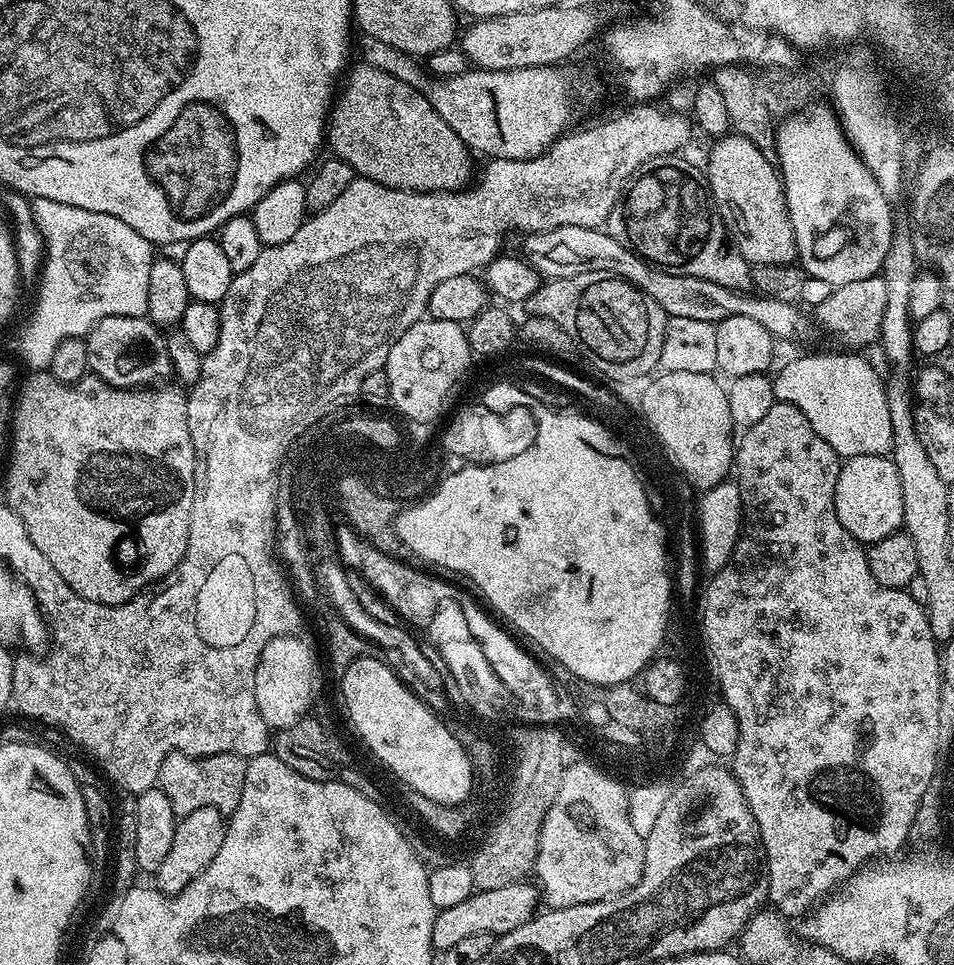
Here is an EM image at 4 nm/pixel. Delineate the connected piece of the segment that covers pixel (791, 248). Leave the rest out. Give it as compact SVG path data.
M737 134L721 136L713 144L708 152L706 183L716 214L734 247L752 266L793 263L797 259L796 239L777 165L764 157L765 149Z

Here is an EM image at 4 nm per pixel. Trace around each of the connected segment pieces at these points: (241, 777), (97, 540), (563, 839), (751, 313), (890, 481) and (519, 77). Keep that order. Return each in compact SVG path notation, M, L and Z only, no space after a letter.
M171 752L158 770L158 787L166 798L170 798L170 806L176 811L177 817L190 814L190 810L202 810L202 806L231 814L242 798L247 765L248 760L238 754L187 756L181 752Z
M36 370L24 385L19 385L14 396L11 412L10 451L8 473L4 476L4 496L8 507L22 518L30 542L38 546L39 552L50 561L50 566L62 574L62 578L82 598L99 604L125 604L139 596L145 588L161 581L180 565L186 554L190 538L190 510L194 510L196 493L196 455L194 442L190 438L188 421L188 397L185 389L149 386L146 388L115 388L105 380L91 374L73 384L63 384L54 378L51 371Z
M572 762L565 767L558 794L542 822L534 865L534 880L543 903L548 908L565 908L593 904L599 900L613 900L623 892L633 891L636 883L642 878L644 838L638 836L631 822L629 789L624 789L615 778L617 777L609 774L603 767L589 768L585 762Z
M558 226L554 230L525 235L523 240L523 259L527 260L530 266L534 266L534 270L538 270L541 277L549 280L570 278L574 274L586 274L587 272L605 272L606 274L621 276L623 280L631 282L635 288L641 288L647 296L654 298L654 302L658 302L658 306L662 306L662 310L667 316L673 316L674 318L694 318L698 322L710 322L714 325L720 324L726 318L734 318L735 316L751 318L753 322L758 322L762 326L766 326L766 330L770 335L780 342L783 342L783 340L808 340L812 336L812 328L814 329L813 317L809 313L807 316L803 312L805 309L800 304L778 302L774 298L766 298L759 294L749 294L744 290L718 286L718 282L706 282L706 278L690 278L682 274L670 274L666 270L647 264L645 260L638 258L638 254L626 250L626 246L622 246L622 242L615 240L603 227Z
M862 454L847 457L840 465L838 482L834 486L834 510L838 514L838 522L842 522L848 533L865 546L874 545L879 540L901 531L904 528L902 478L898 474L895 462L887 455Z
M361 35L358 40L359 59L363 63L392 74L401 79L402 82L420 91L432 104L434 110L442 116L446 126L462 138L462 142L467 144L473 153L485 152L485 157L501 160L510 158L511 160L529 160L535 156L540 156L545 150L551 148L555 140L560 139L569 131L568 124L572 124L580 115L584 108L591 104L596 104L604 96L604 84L592 72L587 72L584 68L572 64L576 62L565 62L562 64L547 64L546 66L534 66L533 68L511 68L510 70L486 70L476 68L467 70L457 76L445 76L443 78L433 78L423 67L419 68L417 61L402 50L395 49L380 42L377 38Z

